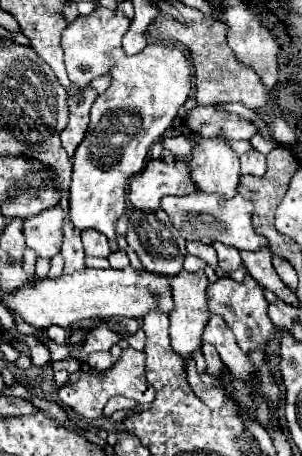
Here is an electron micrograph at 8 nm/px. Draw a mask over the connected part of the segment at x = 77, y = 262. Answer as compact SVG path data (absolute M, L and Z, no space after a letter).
M69 217L65 219L65 225L63 225L63 247L61 247L61 255L63 255L63 261L65 261L65 269L63 269L65 275L75 273L75 271L79 271L79 269L85 267L85 263L83 263L85 253L83 253L81 237L79 237L79 231L71 225Z

